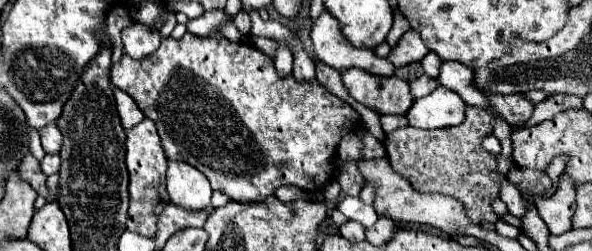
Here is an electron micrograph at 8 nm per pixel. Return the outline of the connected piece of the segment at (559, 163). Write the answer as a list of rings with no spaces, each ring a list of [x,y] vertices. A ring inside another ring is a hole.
[[[561,155],[561,156],[555,157],[552,160],[552,163],[550,163],[547,169],[547,174],[551,179],[554,179],[554,181],[553,181],[551,190],[546,193],[545,195],[546,197],[550,197],[556,192],[558,188],[559,177],[561,173],[563,173],[566,167],[566,163],[568,163],[568,159],[569,157],[567,155]]]

